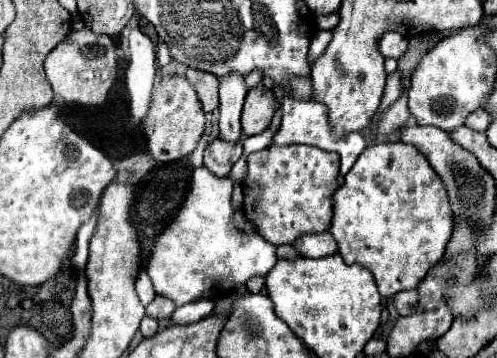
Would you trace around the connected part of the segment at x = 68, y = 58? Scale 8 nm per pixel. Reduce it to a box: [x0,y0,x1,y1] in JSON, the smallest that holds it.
[44,27,118,105]

